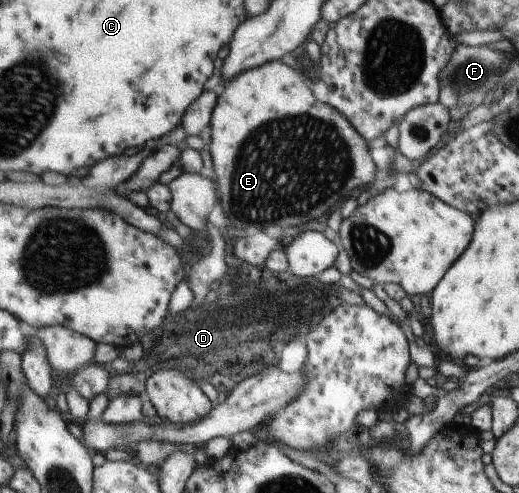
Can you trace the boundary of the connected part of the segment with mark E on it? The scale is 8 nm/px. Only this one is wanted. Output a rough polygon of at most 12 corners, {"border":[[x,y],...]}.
{"border":[[280,59],[219,89],[235,228],[301,226],[375,180],[366,140]]}

